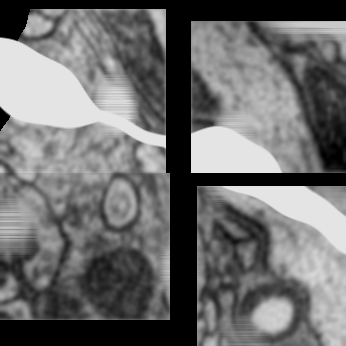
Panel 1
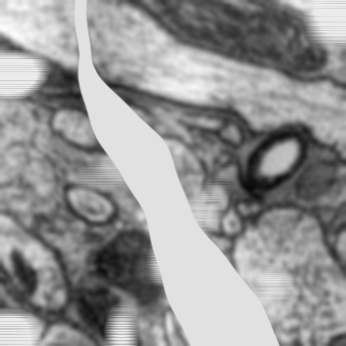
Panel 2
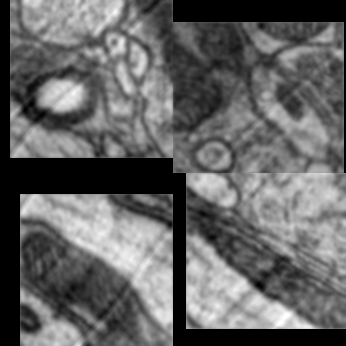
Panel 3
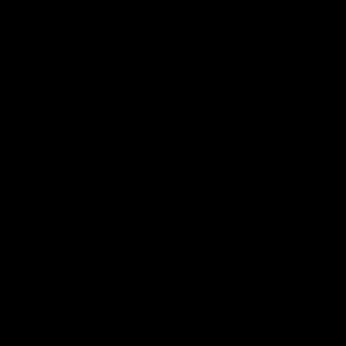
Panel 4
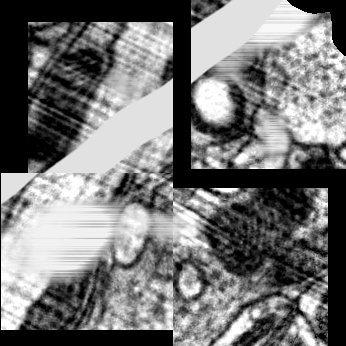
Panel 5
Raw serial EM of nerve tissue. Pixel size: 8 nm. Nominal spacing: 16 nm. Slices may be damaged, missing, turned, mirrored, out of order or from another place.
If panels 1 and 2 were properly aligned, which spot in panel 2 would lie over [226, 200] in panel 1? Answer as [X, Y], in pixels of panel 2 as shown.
[161, 93]

